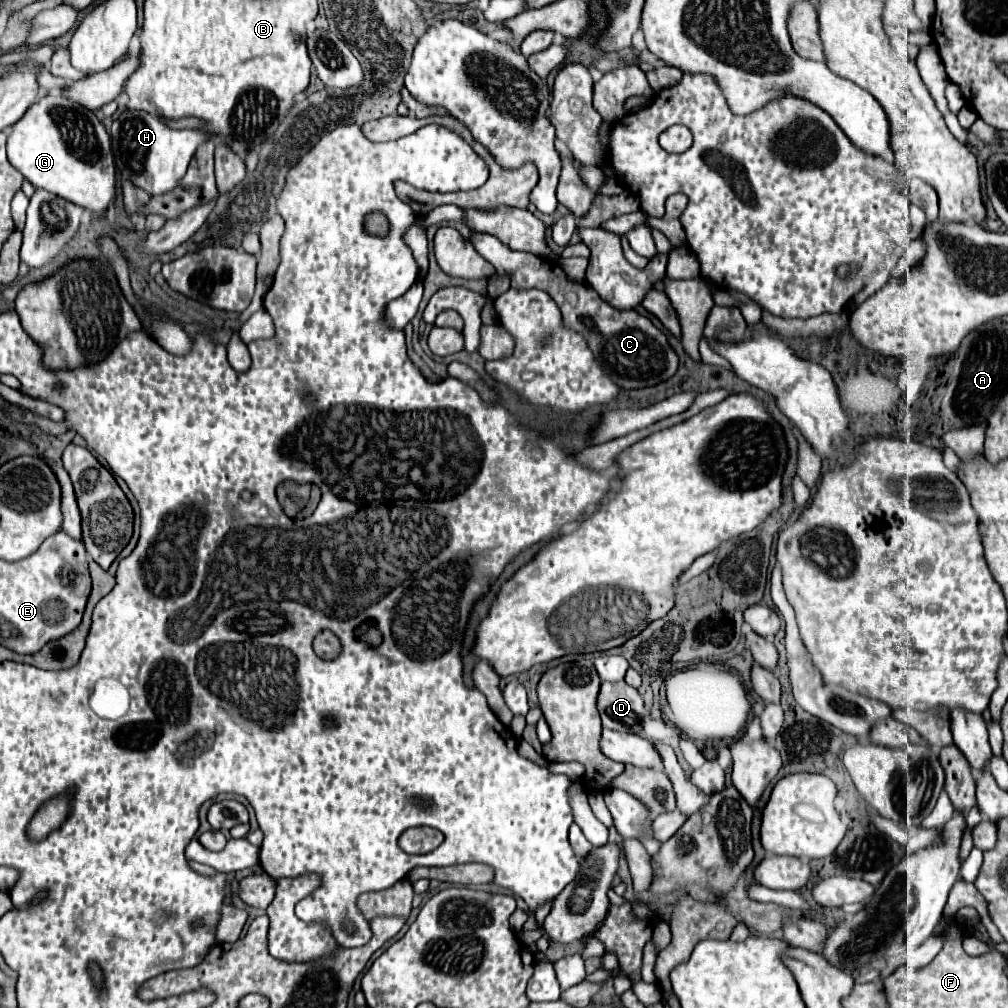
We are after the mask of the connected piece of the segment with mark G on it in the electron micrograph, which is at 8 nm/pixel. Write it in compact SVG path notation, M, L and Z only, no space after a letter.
M60 94L42 96L10 126L6 140L8 160L36 188L58 194L92 212L106 212L116 198L116 170L110 136L92 110Z

